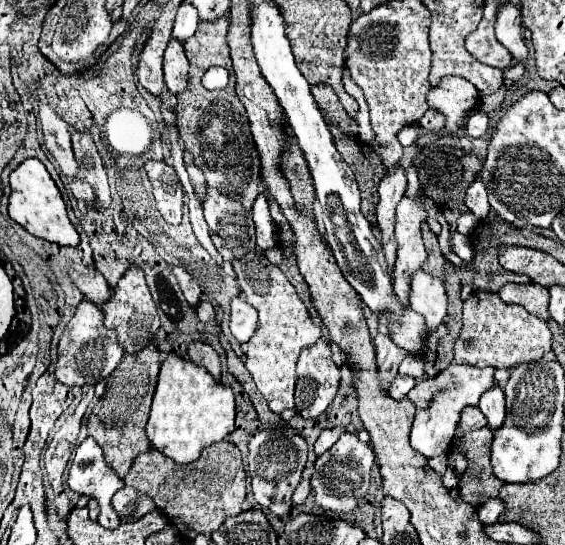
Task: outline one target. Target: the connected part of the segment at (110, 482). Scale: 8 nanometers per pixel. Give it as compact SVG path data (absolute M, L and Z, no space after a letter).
M87 437L77 449L75 449L75 457L71 461L71 467L69 467L69 479L67 479L67 485L71 491L79 493L79 495L85 495L93 501L97 501L99 505L99 523L105 525L107 529L115 529L119 525L119 515L115 513L115 509L111 509L111 497L117 489L121 489L125 483L119 481L117 473L111 471L103 459L103 451L101 447L95 443L93 437Z

